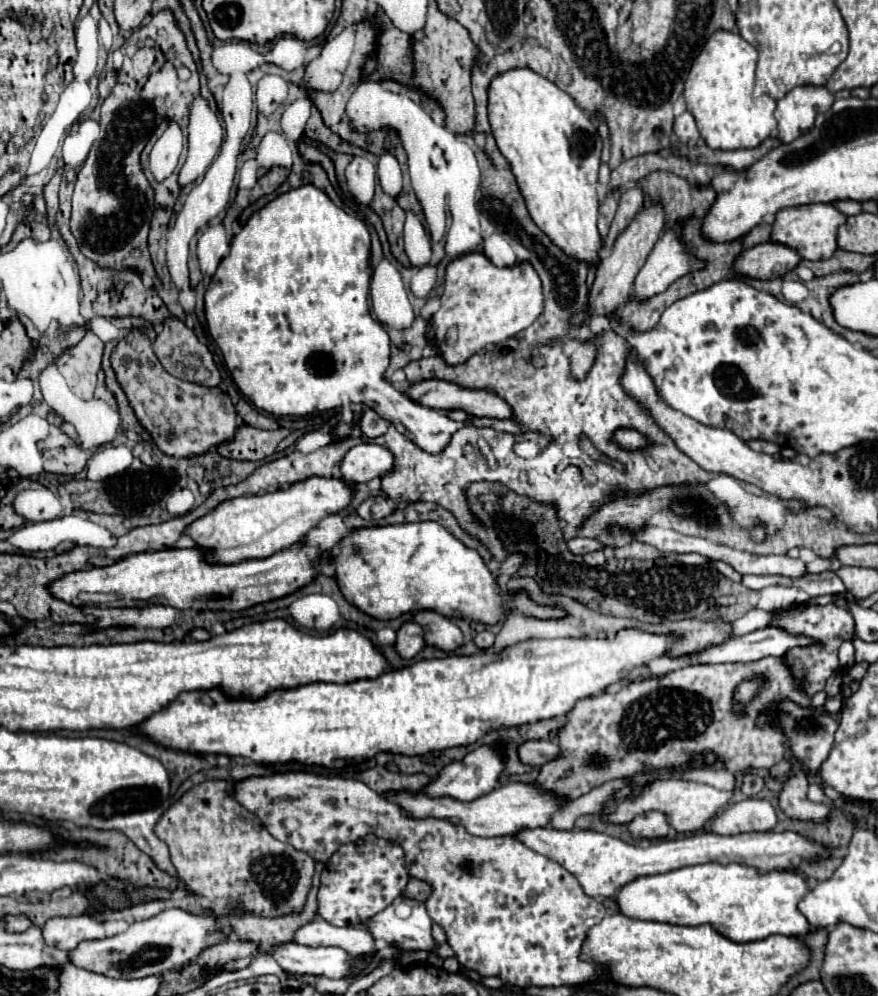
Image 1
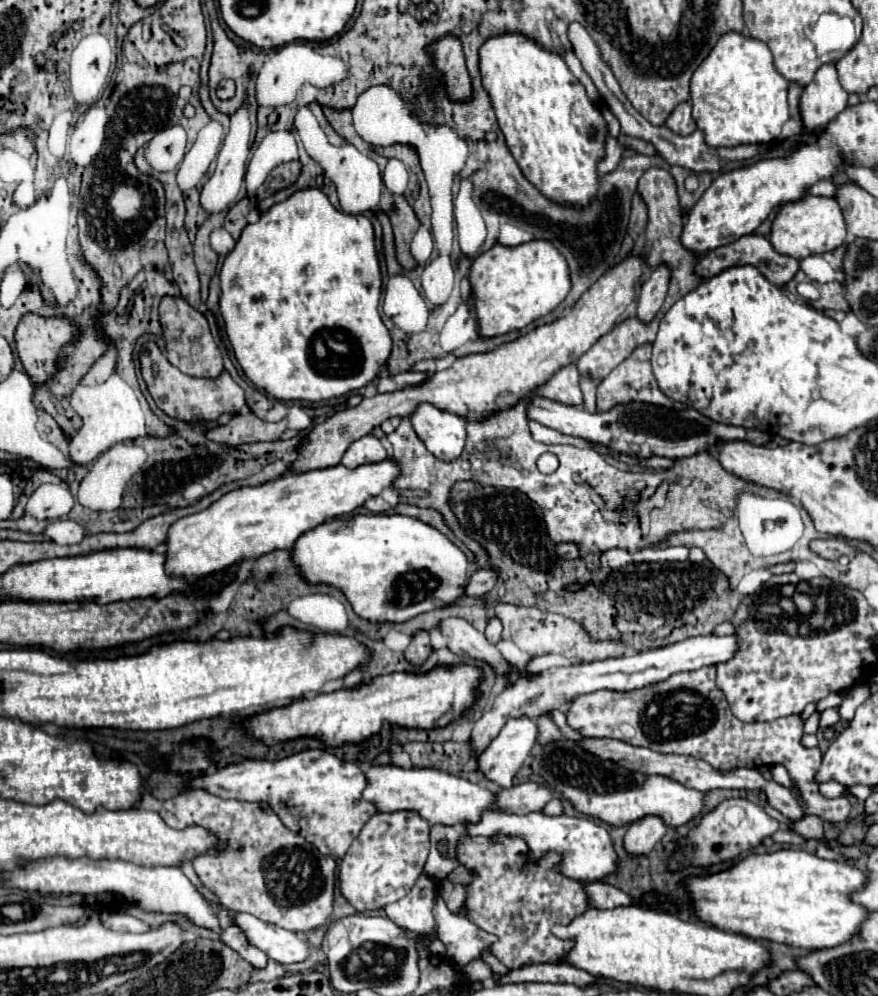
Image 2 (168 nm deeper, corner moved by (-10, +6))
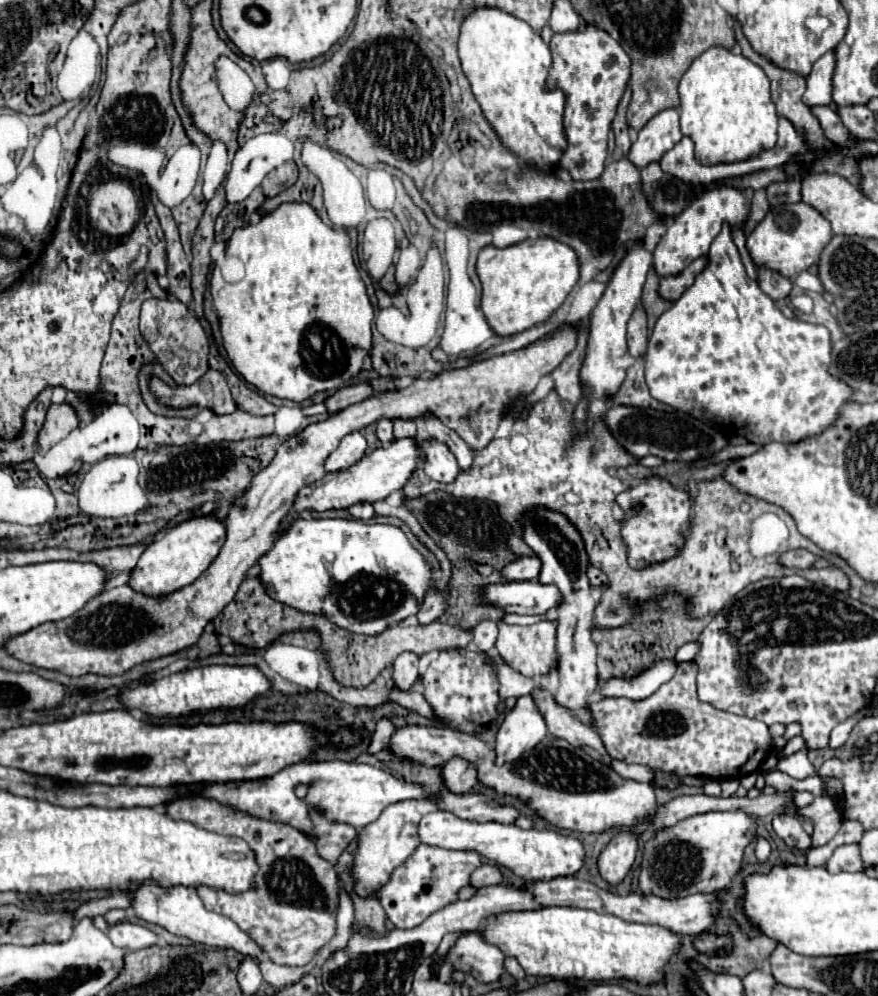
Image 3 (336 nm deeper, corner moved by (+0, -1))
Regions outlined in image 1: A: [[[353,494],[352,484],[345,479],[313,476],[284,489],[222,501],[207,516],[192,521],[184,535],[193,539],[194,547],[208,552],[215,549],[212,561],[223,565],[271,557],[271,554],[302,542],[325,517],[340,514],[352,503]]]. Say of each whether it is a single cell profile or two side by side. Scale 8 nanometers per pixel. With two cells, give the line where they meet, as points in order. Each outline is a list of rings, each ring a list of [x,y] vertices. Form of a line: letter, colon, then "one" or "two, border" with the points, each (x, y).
A: one

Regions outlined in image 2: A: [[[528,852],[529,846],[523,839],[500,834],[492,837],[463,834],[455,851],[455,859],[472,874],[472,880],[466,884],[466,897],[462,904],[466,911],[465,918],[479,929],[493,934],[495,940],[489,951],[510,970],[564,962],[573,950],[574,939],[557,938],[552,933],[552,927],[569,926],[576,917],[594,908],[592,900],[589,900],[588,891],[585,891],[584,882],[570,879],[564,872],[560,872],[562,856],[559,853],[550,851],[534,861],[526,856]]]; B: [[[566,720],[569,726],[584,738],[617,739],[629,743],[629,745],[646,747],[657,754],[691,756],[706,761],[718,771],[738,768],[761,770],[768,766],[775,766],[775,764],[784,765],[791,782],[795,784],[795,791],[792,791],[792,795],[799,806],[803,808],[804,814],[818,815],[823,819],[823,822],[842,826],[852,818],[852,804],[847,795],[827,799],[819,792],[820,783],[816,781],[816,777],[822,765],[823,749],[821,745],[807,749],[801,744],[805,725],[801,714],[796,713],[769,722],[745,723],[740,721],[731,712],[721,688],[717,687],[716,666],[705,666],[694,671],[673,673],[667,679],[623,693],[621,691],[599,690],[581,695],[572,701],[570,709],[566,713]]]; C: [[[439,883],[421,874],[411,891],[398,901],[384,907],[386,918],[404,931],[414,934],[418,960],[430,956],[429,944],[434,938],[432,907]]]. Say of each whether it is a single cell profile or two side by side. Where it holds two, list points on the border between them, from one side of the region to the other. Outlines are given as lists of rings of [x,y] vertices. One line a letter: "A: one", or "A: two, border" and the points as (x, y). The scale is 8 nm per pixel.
A: one
B: one
C: one

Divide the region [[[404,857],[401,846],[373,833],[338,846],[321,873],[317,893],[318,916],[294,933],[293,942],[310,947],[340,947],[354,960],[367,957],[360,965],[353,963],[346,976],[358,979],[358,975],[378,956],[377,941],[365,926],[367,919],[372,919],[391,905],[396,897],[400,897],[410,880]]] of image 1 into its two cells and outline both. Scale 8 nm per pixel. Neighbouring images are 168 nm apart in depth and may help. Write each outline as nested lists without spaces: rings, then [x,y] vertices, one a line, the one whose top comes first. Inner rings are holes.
[[[373,833],[338,846],[321,873],[317,917],[337,927],[367,925],[367,919],[384,911],[404,892],[410,880],[404,857],[401,846]]]
[[[316,917],[311,922],[299,928],[292,939],[294,943],[309,945],[310,947],[333,946],[340,947],[357,960],[357,957],[367,957],[360,965],[353,963],[353,967],[346,978],[356,978],[363,972],[376,956],[378,956],[378,944],[367,926],[337,927],[324,921],[322,917]]]

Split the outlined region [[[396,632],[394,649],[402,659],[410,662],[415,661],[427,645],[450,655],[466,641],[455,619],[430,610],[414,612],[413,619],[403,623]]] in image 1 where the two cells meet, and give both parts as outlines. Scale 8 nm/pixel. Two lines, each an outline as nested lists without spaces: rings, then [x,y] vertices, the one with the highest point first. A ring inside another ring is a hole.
[[[419,610],[413,613],[413,620],[423,629],[425,643],[448,655],[459,649],[466,641],[462,630],[455,624],[455,619],[430,610]]]
[[[415,620],[403,623],[397,631],[396,643],[394,649],[402,659],[415,661],[420,651],[427,646],[424,641],[423,629]]]

